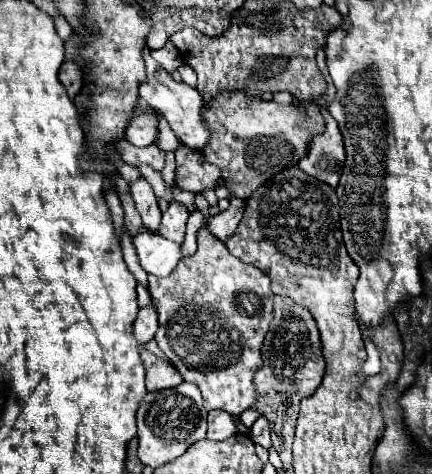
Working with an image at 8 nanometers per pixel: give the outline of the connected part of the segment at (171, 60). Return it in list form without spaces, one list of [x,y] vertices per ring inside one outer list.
[[[168,42],[160,50],[152,50],[152,58],[156,62],[160,62],[168,72],[174,72],[182,64],[182,58],[180,58],[180,54],[178,54],[178,50],[176,50],[176,46],[172,42]]]

